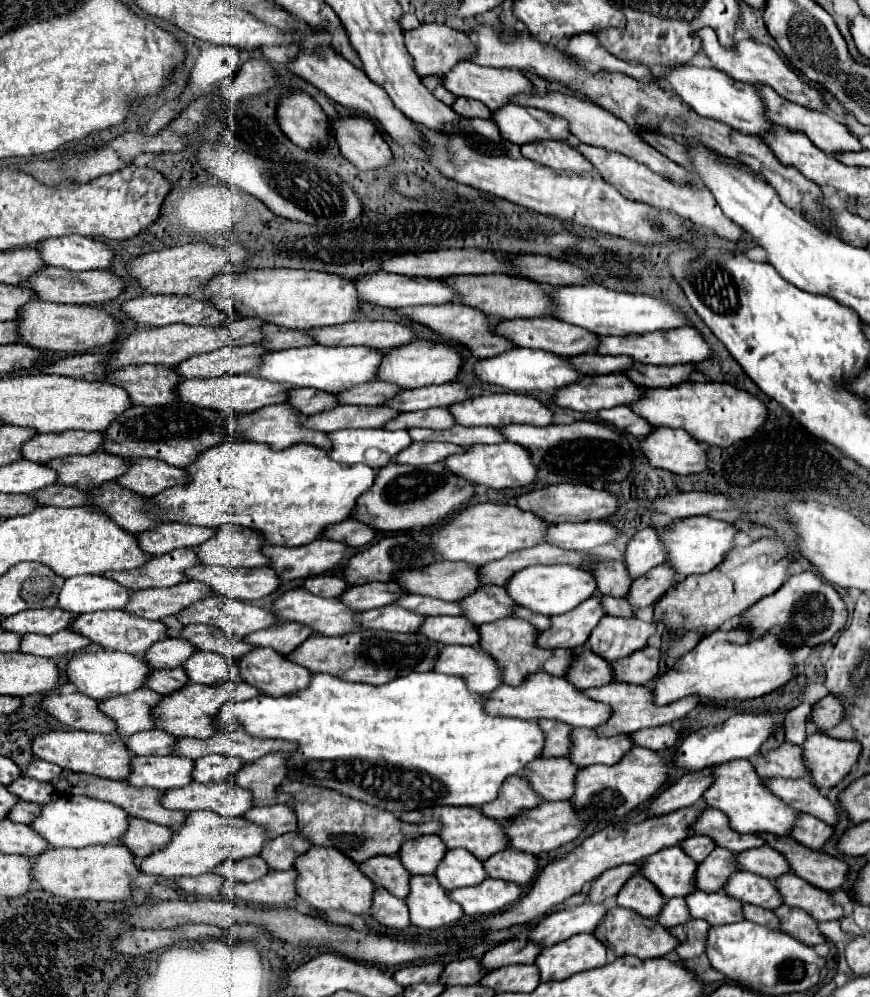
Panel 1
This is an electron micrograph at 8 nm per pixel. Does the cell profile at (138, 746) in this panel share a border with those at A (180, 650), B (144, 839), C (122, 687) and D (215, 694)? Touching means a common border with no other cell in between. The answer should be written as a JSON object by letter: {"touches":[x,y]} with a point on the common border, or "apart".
{"A":"apart","B":"apart","C":"apart","D":{"touches":[167,732]}}

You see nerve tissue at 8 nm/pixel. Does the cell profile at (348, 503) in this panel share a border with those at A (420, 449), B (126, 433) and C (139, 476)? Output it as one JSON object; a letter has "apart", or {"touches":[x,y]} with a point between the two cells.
{"A":"apart","B":{"touches":[206,449]},"C":{"touches":[176,485]}}

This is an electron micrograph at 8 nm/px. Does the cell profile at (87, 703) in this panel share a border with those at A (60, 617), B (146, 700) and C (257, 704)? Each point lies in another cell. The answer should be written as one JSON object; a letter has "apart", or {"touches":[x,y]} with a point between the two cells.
{"A":"apart","B":{"touches":[108,716]},"C":"apart"}

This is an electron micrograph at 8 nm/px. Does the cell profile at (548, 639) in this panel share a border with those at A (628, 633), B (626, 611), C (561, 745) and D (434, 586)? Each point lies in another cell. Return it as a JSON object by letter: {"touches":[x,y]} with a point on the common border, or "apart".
{"A":{"touches":[594,628]},"B":{"touches":[603,606]},"C":"apart","D":"apart"}

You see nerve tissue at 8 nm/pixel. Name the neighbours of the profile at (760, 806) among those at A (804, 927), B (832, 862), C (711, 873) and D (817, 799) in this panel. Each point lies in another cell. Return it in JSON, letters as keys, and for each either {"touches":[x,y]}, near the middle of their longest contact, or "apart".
{"A":"apart","B":{"touches":[775,834]},"C":"apart","D":{"touches":[780,797]}}

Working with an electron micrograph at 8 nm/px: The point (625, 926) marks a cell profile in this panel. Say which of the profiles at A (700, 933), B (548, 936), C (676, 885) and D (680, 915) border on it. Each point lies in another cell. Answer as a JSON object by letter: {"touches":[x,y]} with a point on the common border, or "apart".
{"A":{"touches":[677,939]},"B":{"touches":[606,913]},"C":"apart","D":{"touches":[662,924]}}

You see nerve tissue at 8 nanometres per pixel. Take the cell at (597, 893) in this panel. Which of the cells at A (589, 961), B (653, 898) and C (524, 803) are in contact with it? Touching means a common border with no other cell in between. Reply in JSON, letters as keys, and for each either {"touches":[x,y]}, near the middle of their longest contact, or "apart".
{"A":"apart","B":{"touches":[624,883]},"C":"apart"}

